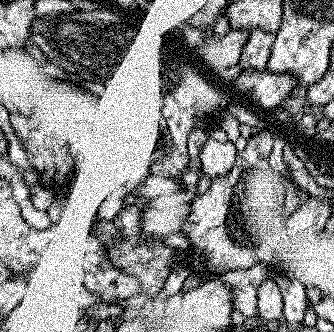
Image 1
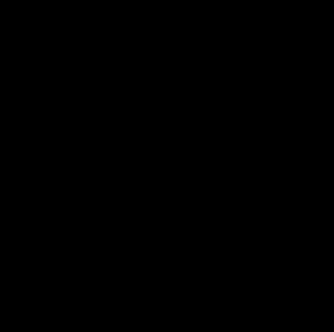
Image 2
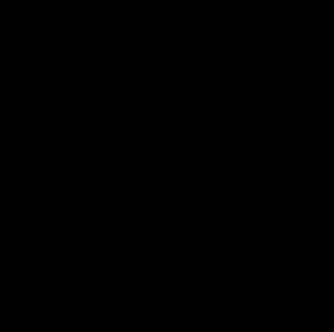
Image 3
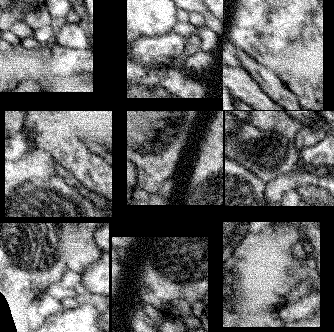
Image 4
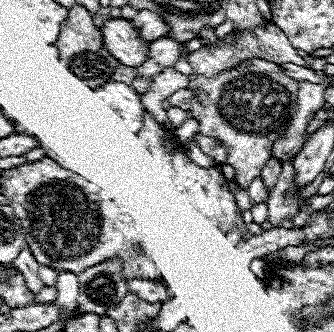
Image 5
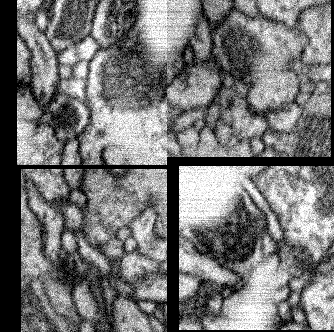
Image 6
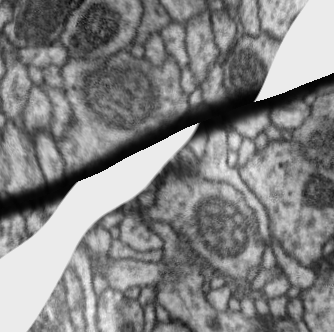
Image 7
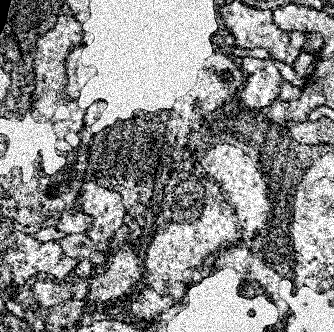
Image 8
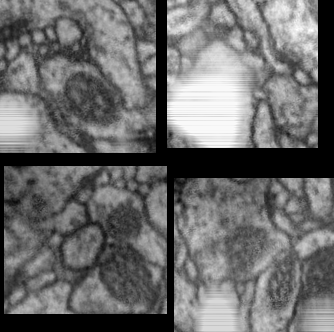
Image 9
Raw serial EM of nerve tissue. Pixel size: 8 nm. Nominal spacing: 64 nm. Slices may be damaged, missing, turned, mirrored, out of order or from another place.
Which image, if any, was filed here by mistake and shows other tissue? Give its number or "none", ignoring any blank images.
8

